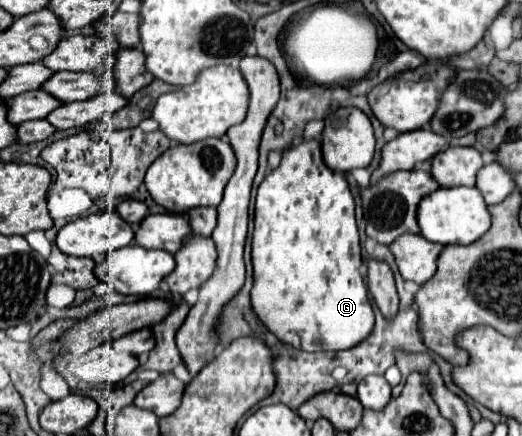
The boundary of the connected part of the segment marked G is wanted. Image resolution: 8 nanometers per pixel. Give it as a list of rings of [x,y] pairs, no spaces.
[[[300,142],[282,154],[282,162],[260,184],[252,234],[254,284],[252,310],[268,324],[278,340],[304,352],[348,350],[362,342],[374,328],[368,288],[362,276],[362,248],[354,218],[354,198],[344,174],[330,170],[322,160],[320,142]]]

